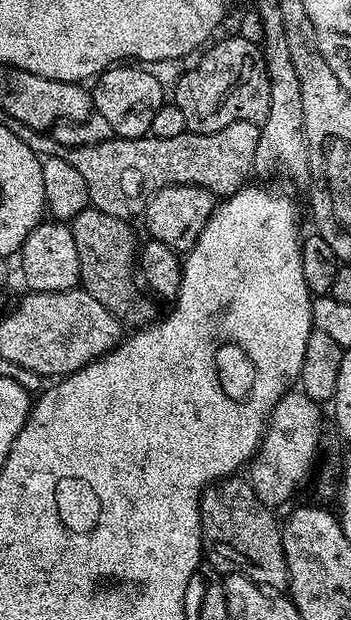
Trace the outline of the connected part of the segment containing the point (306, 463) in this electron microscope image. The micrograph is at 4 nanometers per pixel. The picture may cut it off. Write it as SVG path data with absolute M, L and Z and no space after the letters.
M290 391L280 398L278 404L272 409L272 416L268 419L268 428L264 430L264 435L260 439L260 447L256 451L256 456L250 462L250 480L252 490L256 492L256 498L269 507L277 507L283 501L288 501L292 497L292 492L304 481L304 476L311 474L314 469L314 462L318 456L320 447L320 426L321 406L314 399L310 399L303 391Z

